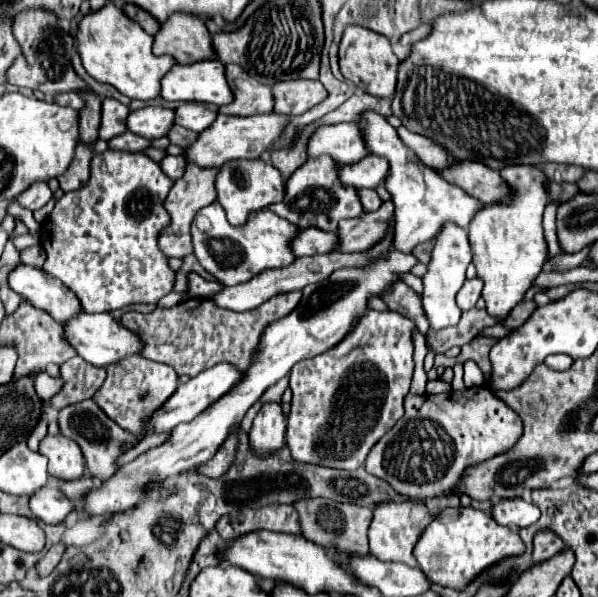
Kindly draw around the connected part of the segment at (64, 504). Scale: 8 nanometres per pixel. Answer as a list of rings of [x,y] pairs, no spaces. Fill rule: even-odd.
[[[45,485],[41,491],[37,491],[31,497],[31,511],[33,511],[33,515],[37,519],[45,521],[45,523],[51,523],[51,525],[63,523],[65,517],[73,509],[75,509],[73,503],[55,485]]]

